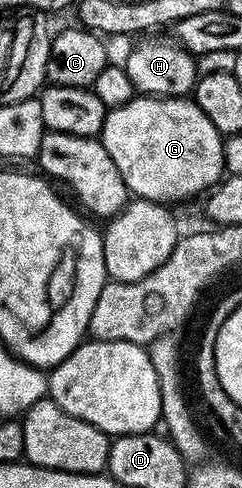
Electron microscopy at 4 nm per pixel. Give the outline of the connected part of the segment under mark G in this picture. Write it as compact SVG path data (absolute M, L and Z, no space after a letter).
M138 95L123 106L106 111L105 124L99 137L105 145L111 162L119 166L123 182L134 197L143 200L170 202L185 200L188 196L208 193L222 179L225 172L225 145L220 132L211 126L211 118L199 110L192 99L179 96Z

